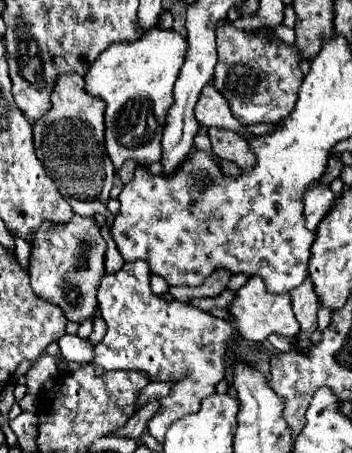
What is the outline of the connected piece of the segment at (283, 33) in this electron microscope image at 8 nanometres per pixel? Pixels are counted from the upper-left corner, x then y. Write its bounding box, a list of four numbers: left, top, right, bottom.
[265,25,295,45]

